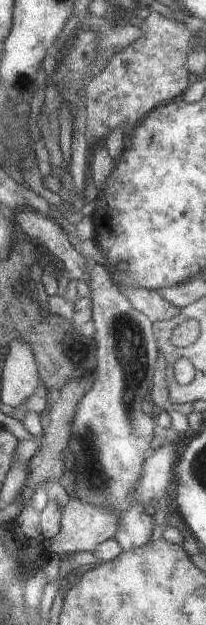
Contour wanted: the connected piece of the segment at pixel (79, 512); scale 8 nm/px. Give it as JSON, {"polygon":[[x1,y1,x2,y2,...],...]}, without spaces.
{"polygon":[[54,480,47,481,45,484,48,499,55,500,61,508,61,528,50,541,49,549,58,554,61,558,70,558,80,552,93,553,93,551,106,540,115,537,117,532,117,521,119,520,119,510,96,509,90,504,80,501,75,496,68,494,59,488,58,482]]}

